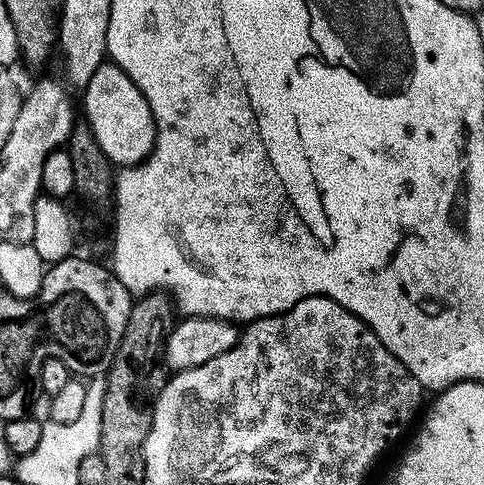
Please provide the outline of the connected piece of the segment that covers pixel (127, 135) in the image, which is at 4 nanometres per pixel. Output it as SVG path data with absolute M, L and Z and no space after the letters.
M104 63L93 71L93 79L81 90L81 113L87 116L86 128L91 130L93 139L97 139L97 147L115 167L140 165L153 151L155 146L155 120L153 111L149 111L149 103L145 95L125 75L120 65Z

